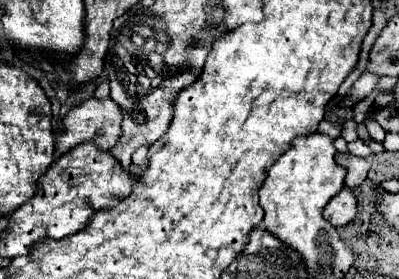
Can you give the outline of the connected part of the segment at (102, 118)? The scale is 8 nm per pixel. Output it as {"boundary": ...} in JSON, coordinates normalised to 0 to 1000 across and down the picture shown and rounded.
{"boundary":[[[226,351],[160,416],[160,487],[140,502],[140,552],[160,552],[206,509],[241,509],[251,538],[281,530],[301,495],[306,401],[276,358]]]}

